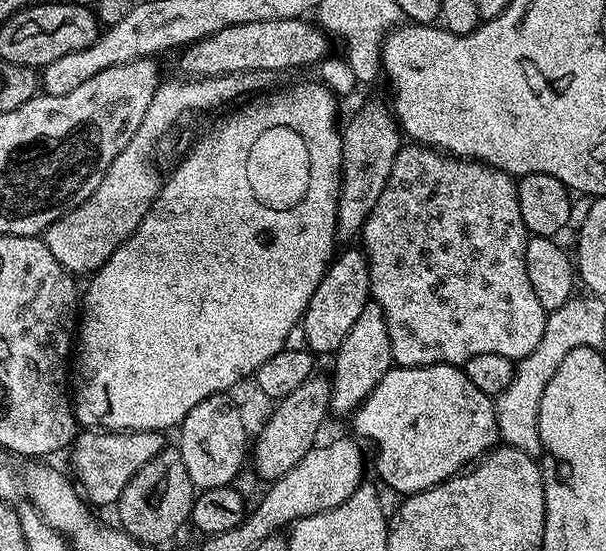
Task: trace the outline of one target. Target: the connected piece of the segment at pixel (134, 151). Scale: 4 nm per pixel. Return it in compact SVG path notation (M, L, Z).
M244 70L240 73L218 74L215 77L181 79L182 81L167 80L159 85L156 95L152 95L152 103L148 103L144 123L140 123L140 127L128 143L128 147L124 151L120 151L120 155L116 155L116 159L112 159L112 167L108 167L100 187L96 187L96 191L87 201L80 203L72 211L68 211L63 217L56 219L46 228L44 240L48 251L52 251L52 255L56 255L56 259L70 274L93 274L95 269L101 267L110 258L112 251L116 251L116 247L120 247L120 243L124 243L134 234L136 227L140 227L144 215L148 215L152 203L158 197L158 190L161 189L163 183L163 178L158 177L158 169L154 166L154 148L157 147L158 140L181 117L186 117L189 113L198 113L206 107L224 105L246 91L254 91L258 87L266 87L272 84L274 79L276 79L276 73L272 70Z

